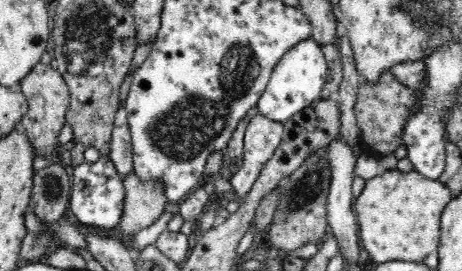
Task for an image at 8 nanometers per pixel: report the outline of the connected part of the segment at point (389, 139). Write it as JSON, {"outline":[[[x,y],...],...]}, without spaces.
{"outline":[[[389,72],[384,73],[376,85],[368,82],[362,85],[357,96],[355,113],[362,142],[372,149],[372,153],[366,153],[366,155],[376,157],[394,154],[396,149],[404,143],[402,142],[404,124],[416,111],[418,103],[420,103],[420,92],[402,85]]]}

